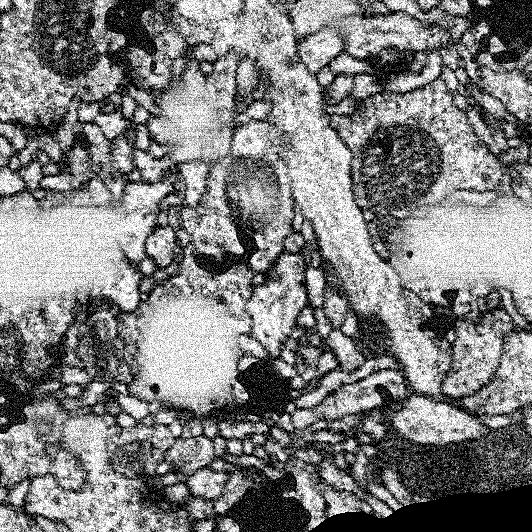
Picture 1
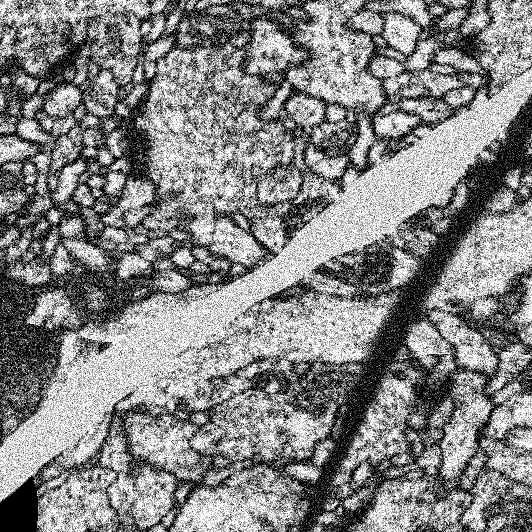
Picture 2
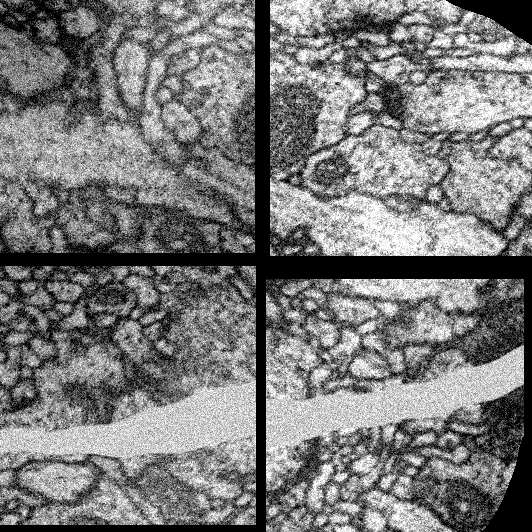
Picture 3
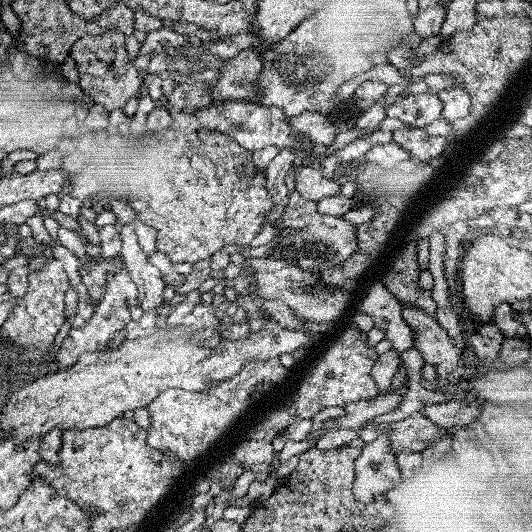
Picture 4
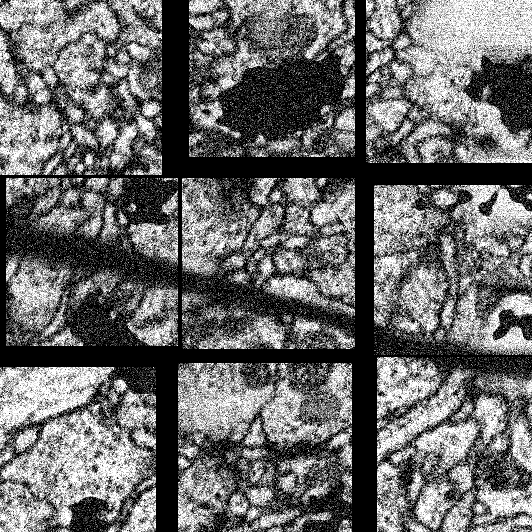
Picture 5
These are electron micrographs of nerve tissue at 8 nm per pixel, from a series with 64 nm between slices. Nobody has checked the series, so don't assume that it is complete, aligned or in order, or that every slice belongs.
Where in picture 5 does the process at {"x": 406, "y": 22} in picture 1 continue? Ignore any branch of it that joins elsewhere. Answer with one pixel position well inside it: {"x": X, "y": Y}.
{"x": 439, "y": 496}

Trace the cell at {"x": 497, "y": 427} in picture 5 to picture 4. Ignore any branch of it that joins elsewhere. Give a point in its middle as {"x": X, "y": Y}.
{"x": 453, "y": 414}

